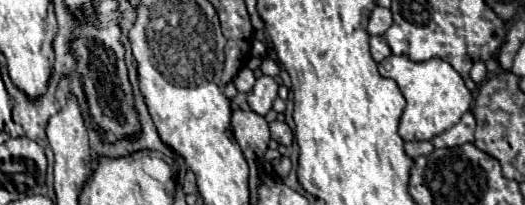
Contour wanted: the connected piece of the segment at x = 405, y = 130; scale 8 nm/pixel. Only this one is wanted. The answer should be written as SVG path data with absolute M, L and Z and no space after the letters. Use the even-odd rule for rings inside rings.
M389 55L379 63L379 73L393 79L407 99L407 107L399 121L399 135L403 141L429 141L445 129L453 127L471 107L473 97L465 87L463 77L443 59L417 63L405 55Z

